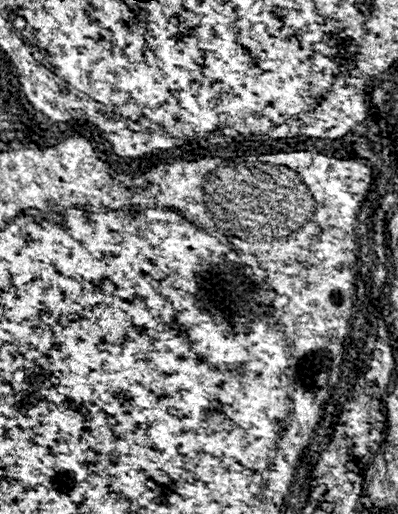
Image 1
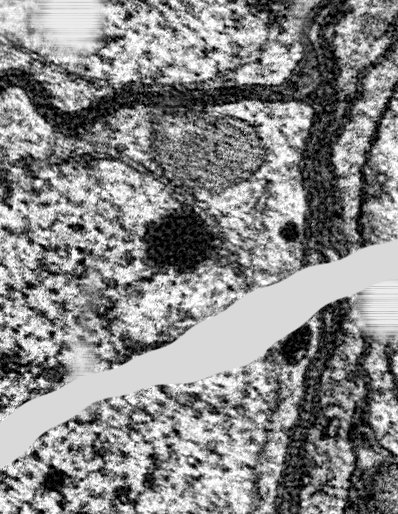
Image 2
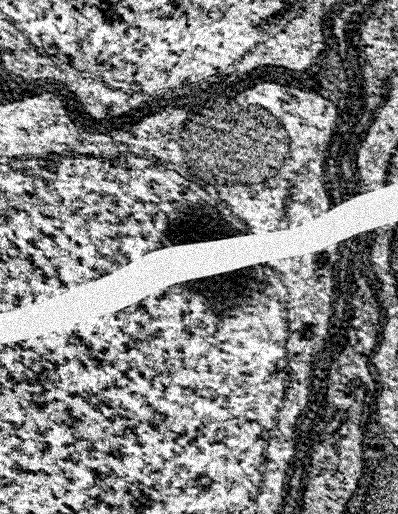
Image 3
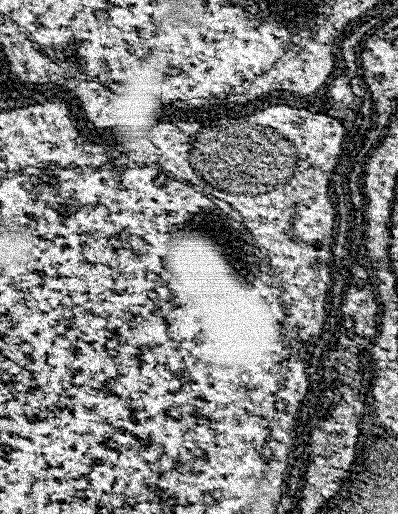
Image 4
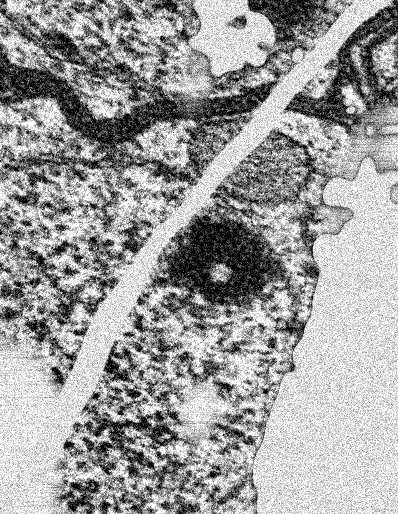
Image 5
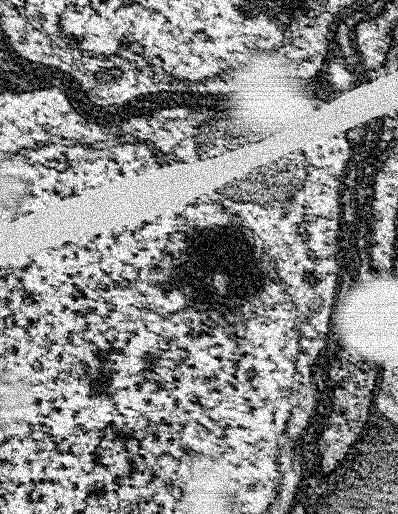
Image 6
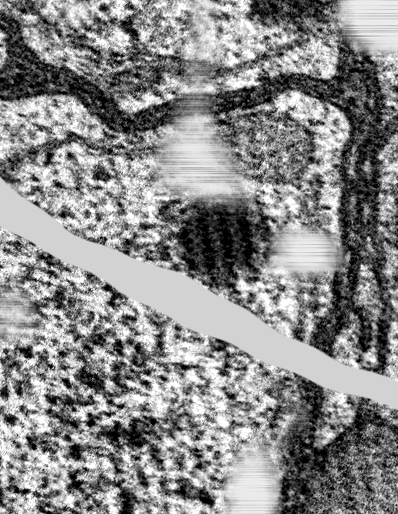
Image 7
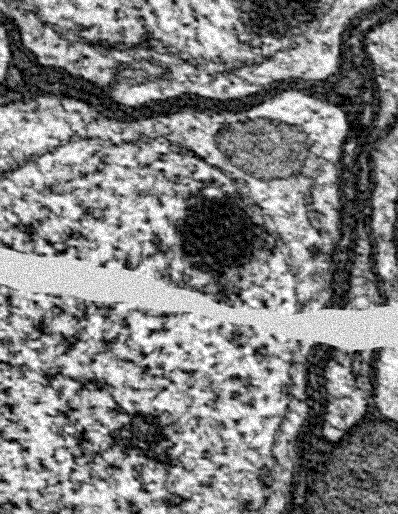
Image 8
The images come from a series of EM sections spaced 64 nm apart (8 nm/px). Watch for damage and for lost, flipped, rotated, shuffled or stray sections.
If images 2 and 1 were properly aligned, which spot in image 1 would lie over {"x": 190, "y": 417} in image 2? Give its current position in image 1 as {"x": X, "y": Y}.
{"x": 206, "y": 432}

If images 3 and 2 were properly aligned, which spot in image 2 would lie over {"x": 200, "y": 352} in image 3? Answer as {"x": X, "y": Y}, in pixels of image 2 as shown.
{"x": 170, "y": 320}

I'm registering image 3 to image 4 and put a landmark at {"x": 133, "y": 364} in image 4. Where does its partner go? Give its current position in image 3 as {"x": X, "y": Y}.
{"x": 141, "y": 384}

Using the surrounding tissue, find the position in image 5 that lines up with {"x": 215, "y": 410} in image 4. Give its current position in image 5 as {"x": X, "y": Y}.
{"x": 227, "y": 420}

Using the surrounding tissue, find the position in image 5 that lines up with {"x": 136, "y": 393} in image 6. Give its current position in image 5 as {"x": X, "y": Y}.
{"x": 143, "y": 392}

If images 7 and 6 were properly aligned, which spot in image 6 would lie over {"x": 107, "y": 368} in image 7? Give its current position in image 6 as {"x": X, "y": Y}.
{"x": 121, "y": 371}

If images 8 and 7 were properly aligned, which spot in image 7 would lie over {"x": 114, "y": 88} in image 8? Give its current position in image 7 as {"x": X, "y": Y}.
{"x": 118, "y": 92}

